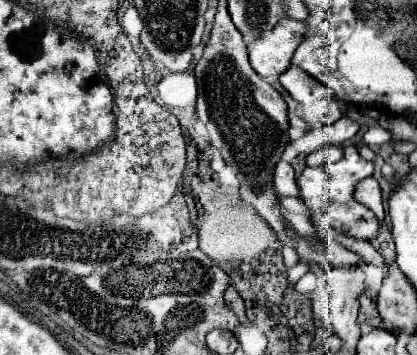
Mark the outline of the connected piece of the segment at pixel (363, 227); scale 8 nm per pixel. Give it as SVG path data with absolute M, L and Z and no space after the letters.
M344 147L344 157L336 163L326 163L322 167L306 167L298 177L298 197L304 201L310 213L310 223L314 227L314 235L328 233L328 227L340 227L348 237L358 241L374 241L380 235L378 217L364 205L352 199L354 185L360 177L370 177L374 173L374 165L366 161L356 147Z

